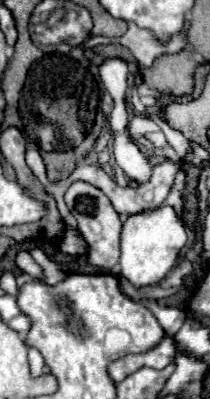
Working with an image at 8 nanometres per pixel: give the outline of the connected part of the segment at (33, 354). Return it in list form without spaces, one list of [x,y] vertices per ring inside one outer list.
[[[28,349],[28,361],[30,361],[30,371],[32,371],[32,377],[40,377],[46,367],[44,367],[44,359],[40,355],[40,351],[36,349]]]

